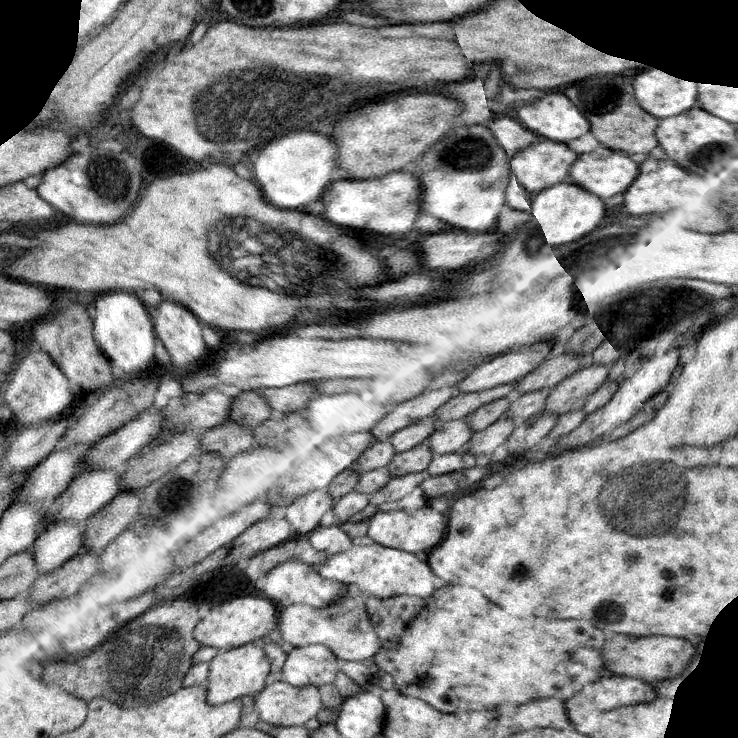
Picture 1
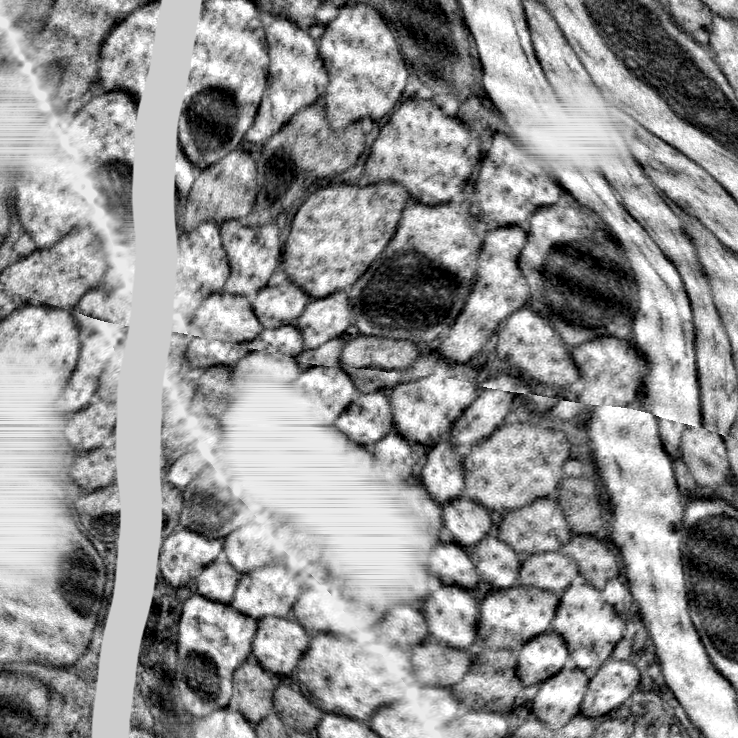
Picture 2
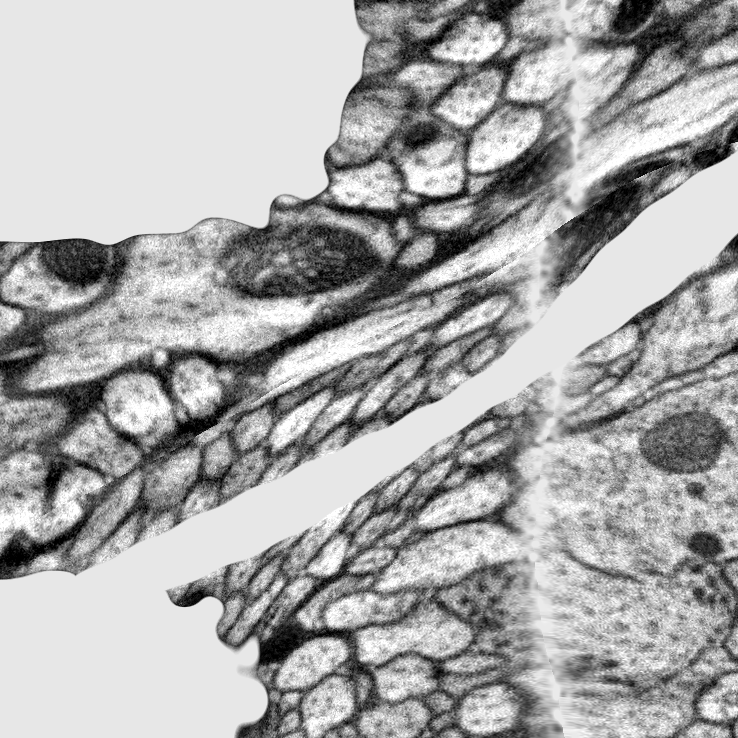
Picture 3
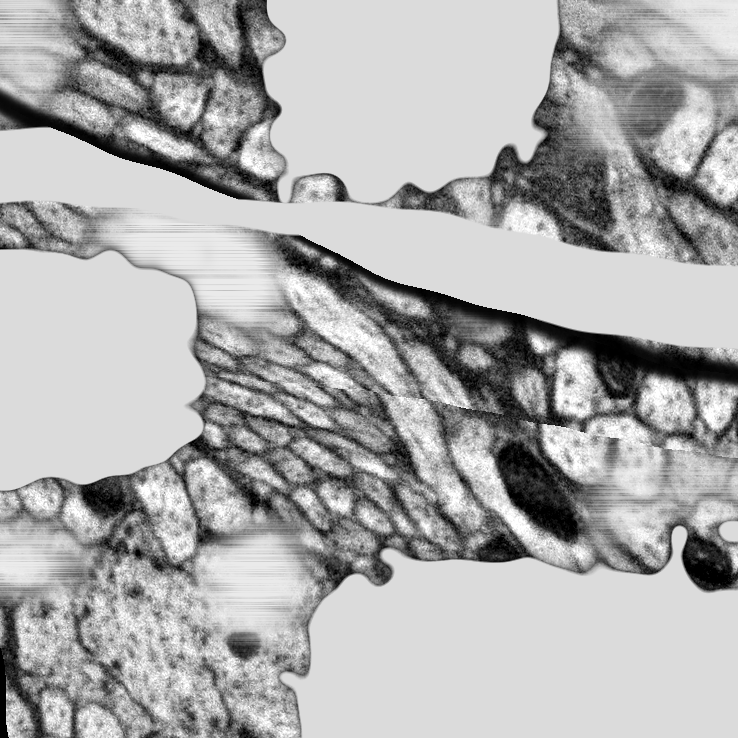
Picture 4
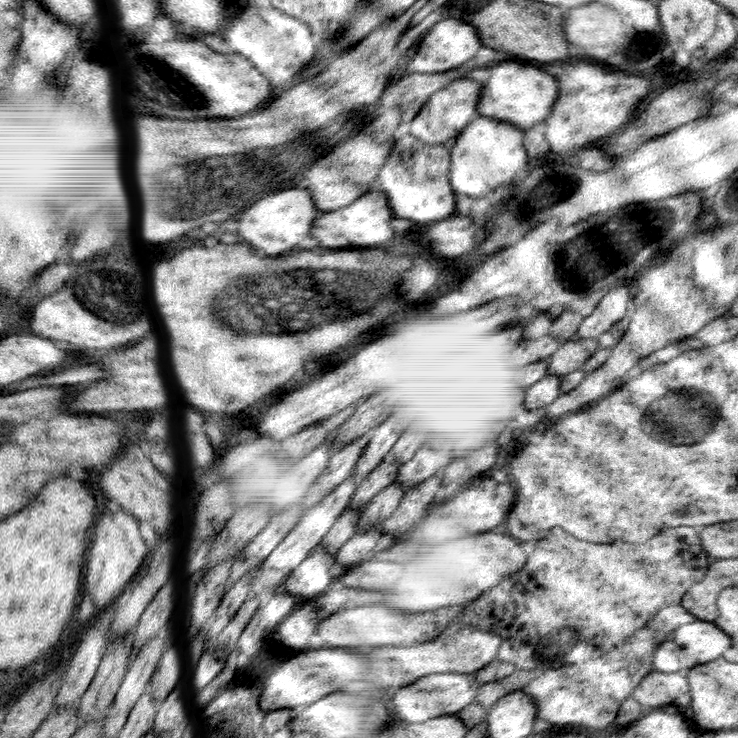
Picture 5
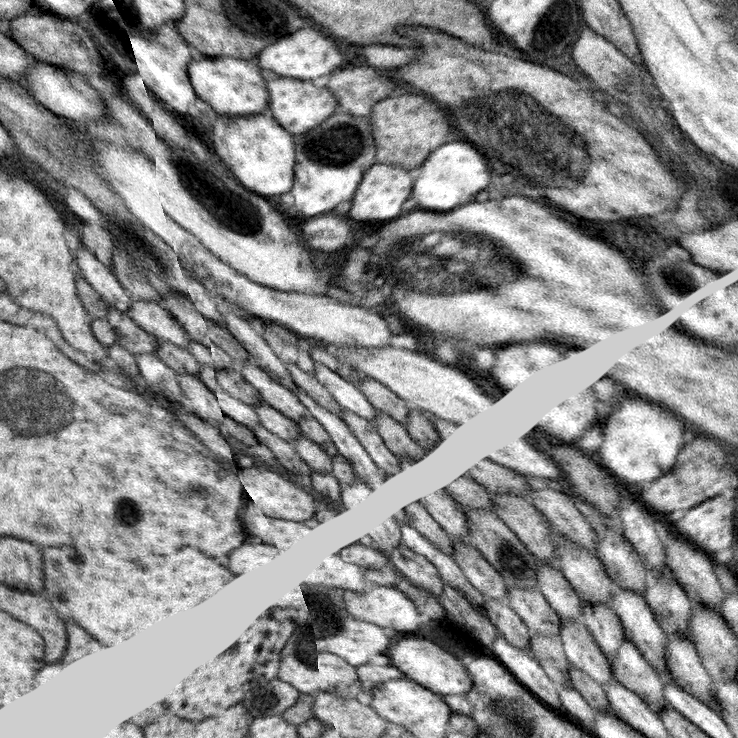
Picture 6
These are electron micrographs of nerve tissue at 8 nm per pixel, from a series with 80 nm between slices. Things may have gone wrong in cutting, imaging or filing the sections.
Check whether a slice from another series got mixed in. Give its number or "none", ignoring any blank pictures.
2

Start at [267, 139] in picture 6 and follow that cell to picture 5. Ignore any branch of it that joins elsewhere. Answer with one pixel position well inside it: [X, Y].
[484, 154]

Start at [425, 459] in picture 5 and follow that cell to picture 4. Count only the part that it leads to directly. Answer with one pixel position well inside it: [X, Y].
[290, 465]

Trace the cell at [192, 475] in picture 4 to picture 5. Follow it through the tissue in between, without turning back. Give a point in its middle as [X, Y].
[478, 509]

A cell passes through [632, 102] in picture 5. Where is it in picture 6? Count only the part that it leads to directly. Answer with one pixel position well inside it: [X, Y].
[156, 65]

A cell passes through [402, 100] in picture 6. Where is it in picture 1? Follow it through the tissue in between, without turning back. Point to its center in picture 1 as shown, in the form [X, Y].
[385, 137]

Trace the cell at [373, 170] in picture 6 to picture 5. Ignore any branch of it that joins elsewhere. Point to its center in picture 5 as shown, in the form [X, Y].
[362, 224]

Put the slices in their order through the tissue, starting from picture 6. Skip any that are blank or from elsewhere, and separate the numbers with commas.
6, 4, 1, 3, 5

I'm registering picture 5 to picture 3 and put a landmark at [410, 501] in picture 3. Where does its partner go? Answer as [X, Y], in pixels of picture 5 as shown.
[403, 512]

